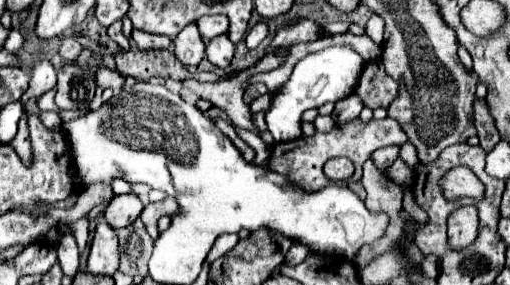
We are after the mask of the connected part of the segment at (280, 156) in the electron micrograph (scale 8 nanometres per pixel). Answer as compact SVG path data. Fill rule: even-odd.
M357 117L349 123L345 123L343 127L335 125L329 133L319 133L317 131L313 137L299 137L299 139L287 141L287 143L273 145L273 151L271 151L271 157L269 157L267 165L269 165L269 169L273 169L277 173L287 175L299 187L305 187L305 191L317 191L319 187L325 187L325 185L333 183L323 173L323 165L325 165L327 159L349 157L355 165L355 173L351 175L351 181L359 181L361 179L361 165L371 157L373 151L377 151L381 147L387 147L387 145L403 145L403 143L407 143L407 135L395 119L385 117L381 121L371 119L369 123L363 123Z

